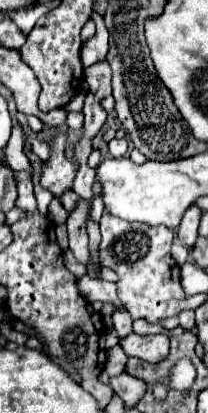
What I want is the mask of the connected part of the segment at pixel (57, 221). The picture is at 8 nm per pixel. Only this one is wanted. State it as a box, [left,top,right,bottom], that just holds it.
[48,199,68,225]

